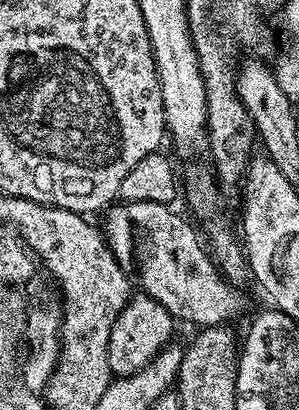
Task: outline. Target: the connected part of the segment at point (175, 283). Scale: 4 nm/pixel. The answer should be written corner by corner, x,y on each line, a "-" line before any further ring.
116,203
103,214
102,232
112,248
112,254
126,271
131,270
143,292
149,293
177,322
189,321
195,327
211,327
232,323
235,317
244,313
244,293
235,284
229,283
222,276
217,262
210,256
209,250
200,242
196,229
180,213
175,213
172,205
162,203

